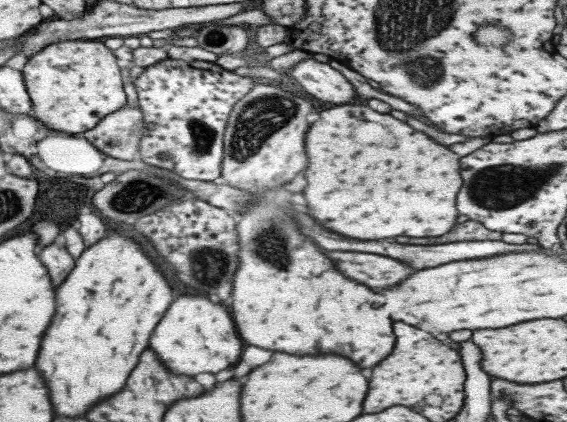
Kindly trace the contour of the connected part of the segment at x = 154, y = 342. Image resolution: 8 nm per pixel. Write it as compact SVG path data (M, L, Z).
M183 294L171 302L171 306L165 310L165 316L153 330L149 346L171 372L185 376L199 372L217 374L219 370L225 370L229 364L233 364L241 354L241 340L235 334L229 312L205 296L191 294Z

